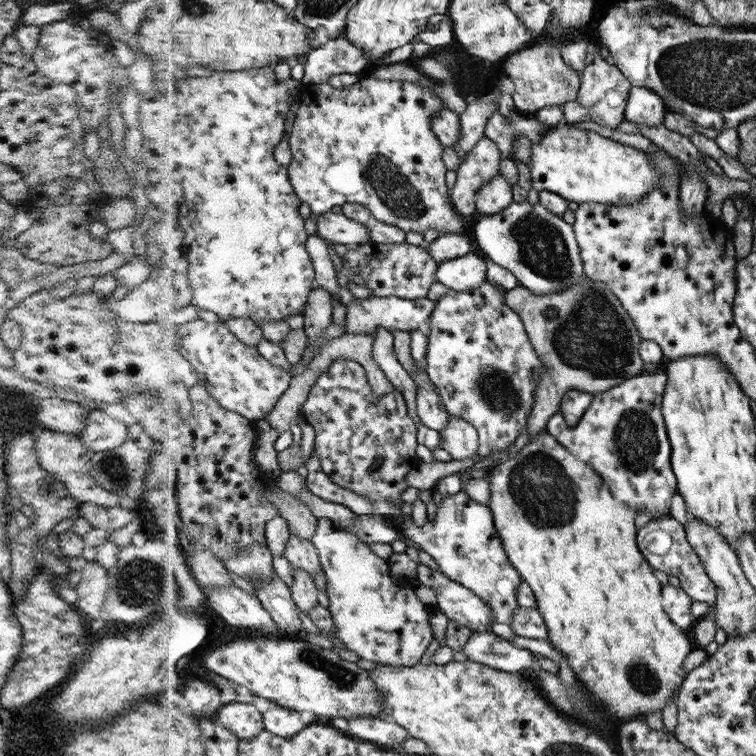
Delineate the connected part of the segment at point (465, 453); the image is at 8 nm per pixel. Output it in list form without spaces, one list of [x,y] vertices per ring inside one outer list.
[[[449,415],[448,423],[439,436],[439,447],[449,452],[454,460],[472,459],[478,455],[479,431],[467,420]]]

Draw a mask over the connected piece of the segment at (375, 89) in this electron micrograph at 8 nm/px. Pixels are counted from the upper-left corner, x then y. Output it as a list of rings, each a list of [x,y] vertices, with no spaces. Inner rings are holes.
[[[410,68],[410,74],[412,74],[412,82],[409,79],[379,80],[366,75],[358,83],[344,88],[332,86],[329,82],[322,84],[307,83],[304,85],[300,91],[301,106],[297,110],[293,131],[289,137],[289,144],[294,157],[288,167],[291,171],[291,180],[295,185],[296,193],[303,198],[303,202],[310,205],[315,216],[331,212],[336,206],[343,207],[348,203],[360,203],[371,209],[376,221],[398,226],[409,233],[414,231],[423,234],[426,229],[444,231],[439,232],[439,234],[466,233],[465,217],[459,216],[455,212],[453,204],[450,204],[451,194],[448,194],[448,186],[446,186],[446,180],[444,180],[446,166],[442,164],[442,142],[438,142],[439,137],[436,136],[433,128],[433,120],[435,120],[436,115],[440,114],[440,111],[444,110],[447,105],[423,83],[427,76],[423,75],[419,68]]]

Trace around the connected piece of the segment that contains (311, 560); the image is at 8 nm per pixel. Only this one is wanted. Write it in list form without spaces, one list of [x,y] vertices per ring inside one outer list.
[[[294,530],[291,531],[292,539],[288,541],[288,550],[286,556],[294,566],[300,569],[306,569],[318,578],[318,573],[322,572],[322,561],[320,558],[319,548],[314,541],[296,535]]]

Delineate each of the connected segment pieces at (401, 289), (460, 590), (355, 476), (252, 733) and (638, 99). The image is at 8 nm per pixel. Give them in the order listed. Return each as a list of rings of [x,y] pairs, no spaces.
[[[375,241],[358,245],[357,250],[345,251],[346,265],[352,273],[352,281],[369,288],[372,296],[417,299],[426,297],[436,280],[438,264],[430,257],[425,247],[413,246],[408,242],[382,245]]]
[[[423,564],[417,567],[418,578],[426,580],[426,586],[434,590],[437,598],[435,606],[448,620],[458,622],[472,632],[492,630],[495,613],[487,601],[463,584],[450,580],[440,571]]]
[[[341,358],[334,362],[326,373],[320,375],[317,384],[312,389],[307,403],[305,404],[305,408],[308,422],[316,428],[318,437],[317,456],[320,458],[324,472],[330,474],[338,485],[352,489],[356,491],[356,493],[368,497],[368,499],[376,505],[376,508],[374,508],[374,515],[380,518],[399,515],[401,512],[400,506],[404,504],[404,492],[408,491],[411,486],[408,484],[408,475],[411,474],[412,470],[417,470],[420,466],[420,462],[414,460],[414,456],[416,456],[416,446],[418,446],[418,444],[416,444],[416,426],[414,426],[414,422],[412,422],[412,416],[408,414],[408,400],[404,399],[403,394],[396,389],[392,394],[384,396],[380,402],[374,402],[374,390],[372,389],[367,368],[360,363],[360,361]]]
[[[229,703],[219,711],[216,720],[225,728],[231,729],[241,740],[255,740],[267,729],[265,714],[253,703]]]
[[[632,86],[626,118],[636,124],[660,125],[665,119],[666,105],[652,89]]]

